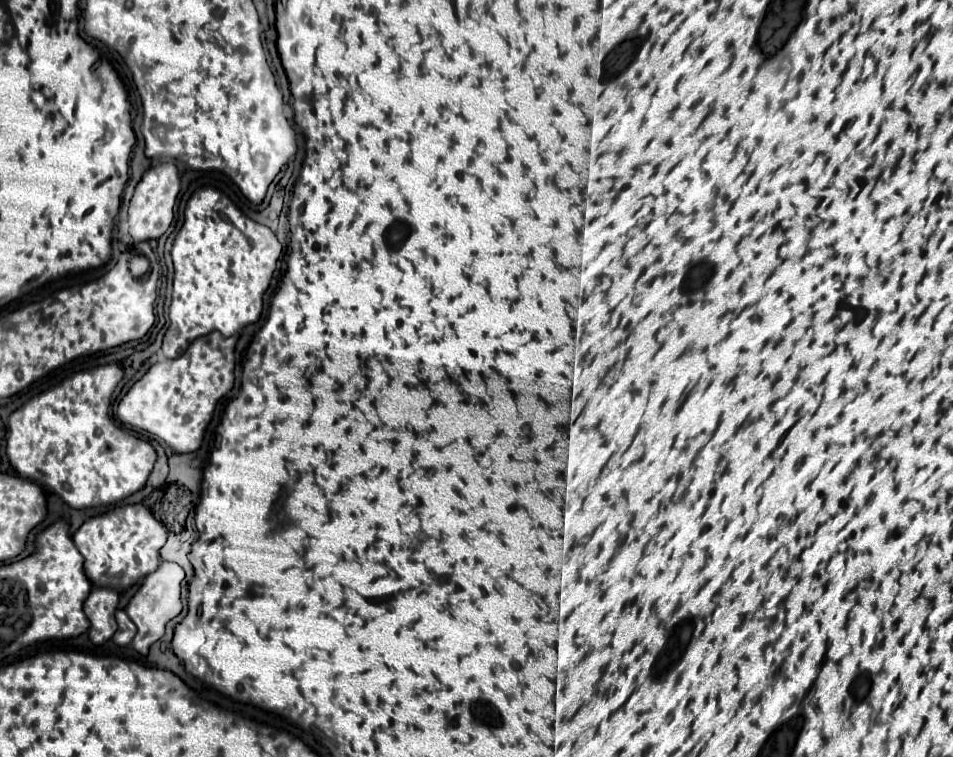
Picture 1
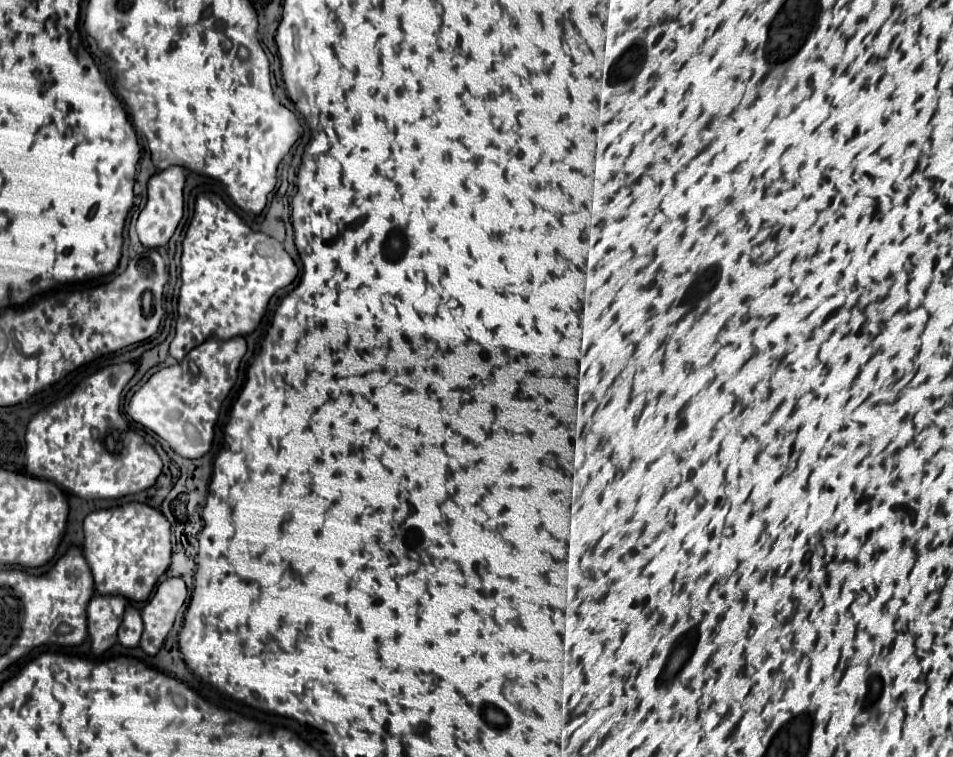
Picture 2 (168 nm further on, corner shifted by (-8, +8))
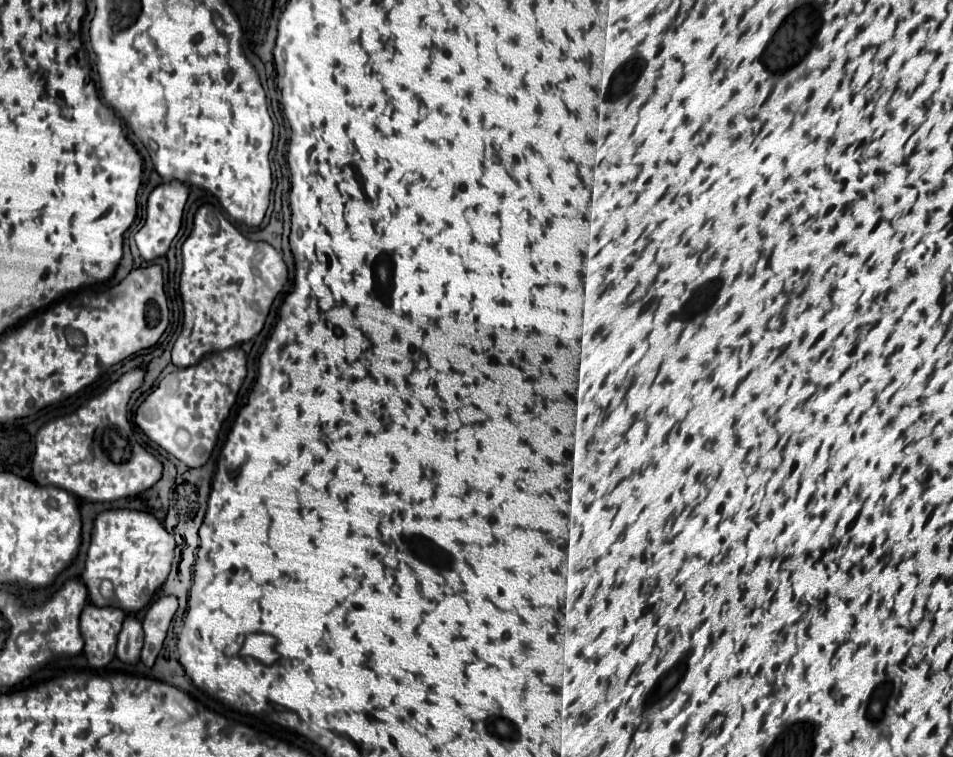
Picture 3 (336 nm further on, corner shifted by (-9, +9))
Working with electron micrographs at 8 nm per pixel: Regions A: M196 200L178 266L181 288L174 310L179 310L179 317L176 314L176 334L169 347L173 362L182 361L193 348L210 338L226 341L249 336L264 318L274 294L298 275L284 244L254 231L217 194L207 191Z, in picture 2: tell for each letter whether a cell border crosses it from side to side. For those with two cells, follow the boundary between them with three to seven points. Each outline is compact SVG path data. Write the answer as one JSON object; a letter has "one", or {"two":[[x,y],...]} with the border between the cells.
{"A":"one"}

